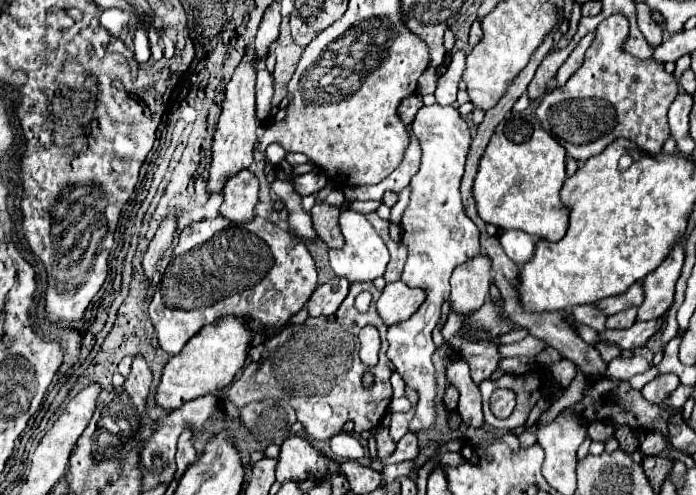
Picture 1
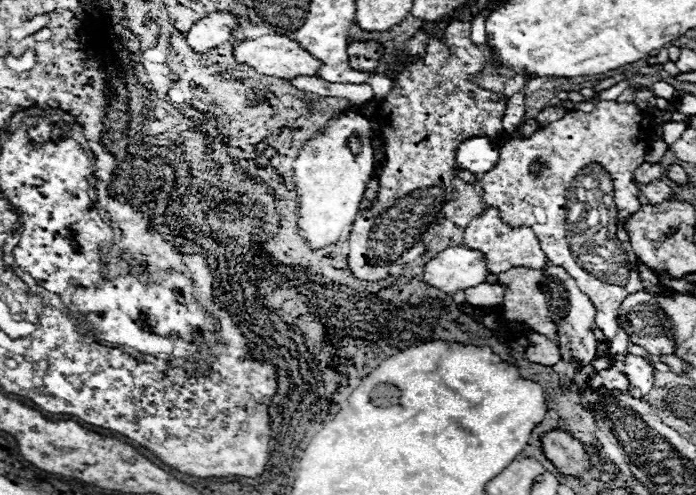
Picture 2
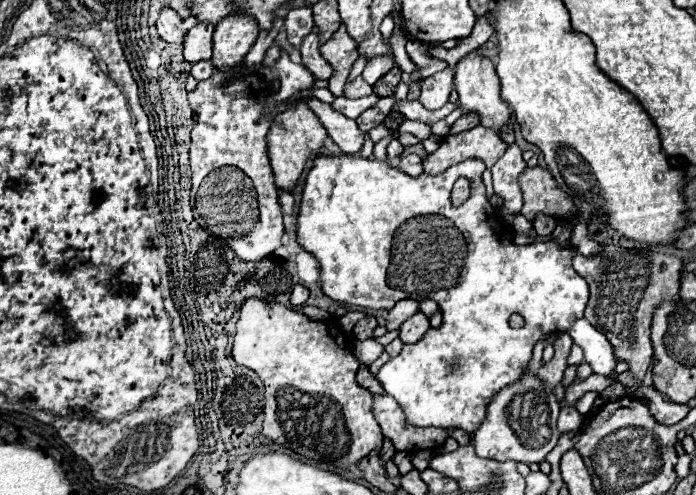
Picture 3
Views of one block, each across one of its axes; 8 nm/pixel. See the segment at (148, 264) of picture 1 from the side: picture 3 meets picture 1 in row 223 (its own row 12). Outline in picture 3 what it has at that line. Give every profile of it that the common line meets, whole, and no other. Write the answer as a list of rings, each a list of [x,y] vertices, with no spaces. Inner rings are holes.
[[[164,8],[158,22],[156,22],[160,38],[168,44],[184,44],[188,30],[182,30],[182,22],[184,20],[172,8]]]

